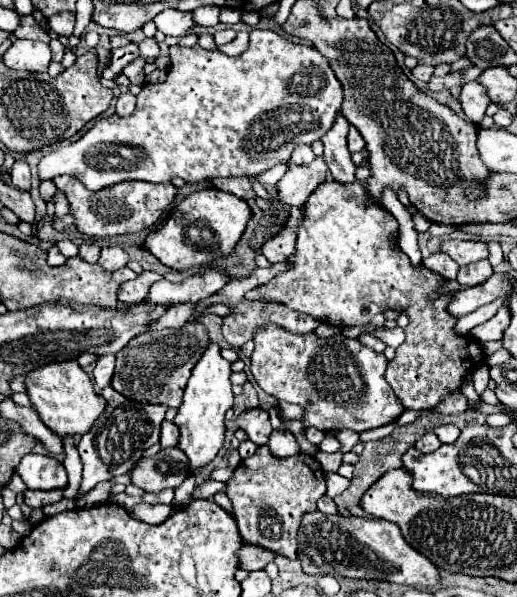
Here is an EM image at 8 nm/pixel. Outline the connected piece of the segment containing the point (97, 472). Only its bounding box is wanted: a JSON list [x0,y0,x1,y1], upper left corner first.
[77,386,167,494]

